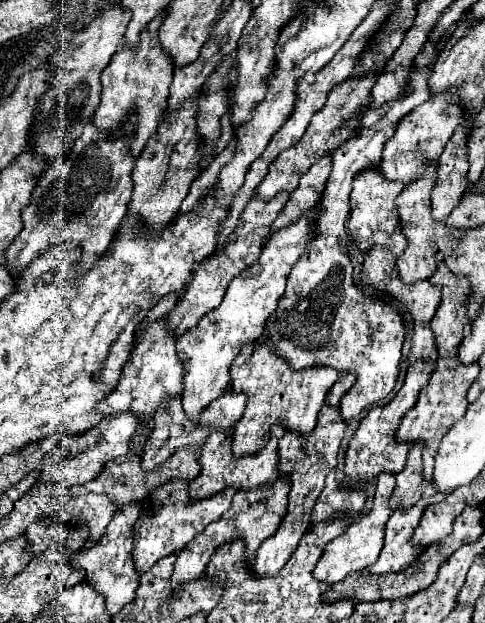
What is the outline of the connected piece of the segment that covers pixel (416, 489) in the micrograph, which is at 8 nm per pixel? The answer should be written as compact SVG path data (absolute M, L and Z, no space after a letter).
M413 445L409 449L403 471L395 477L397 485L389 497L389 509L411 509L419 499L435 495L433 483L421 477L421 445Z

